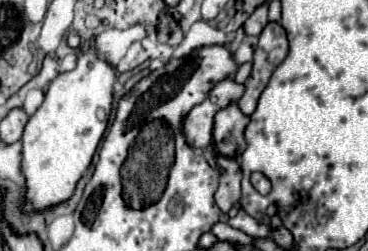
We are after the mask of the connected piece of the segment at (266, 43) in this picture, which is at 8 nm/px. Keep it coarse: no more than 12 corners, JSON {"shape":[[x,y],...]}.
{"shape":[[269,21],[255,47],[253,71],[237,101],[255,111],[271,73],[287,57],[285,29]]}

